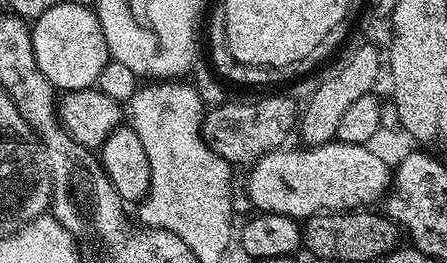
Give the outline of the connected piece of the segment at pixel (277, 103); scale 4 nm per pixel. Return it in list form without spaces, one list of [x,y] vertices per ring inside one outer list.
[[[264,96],[261,100],[252,100],[249,104],[227,102],[205,111],[200,126],[204,141],[223,160],[233,166],[250,166],[253,161],[265,156],[267,152],[277,151],[298,124],[298,104],[288,96]]]

